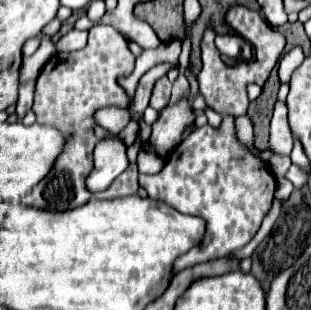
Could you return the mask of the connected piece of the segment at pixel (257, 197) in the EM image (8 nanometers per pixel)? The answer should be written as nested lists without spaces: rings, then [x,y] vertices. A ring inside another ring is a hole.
[[[225,115],[219,127],[199,127],[193,133],[189,133],[187,139],[183,139],[171,153],[171,157],[167,157],[167,163],[163,167],[161,173],[157,175],[141,175],[139,177],[139,185],[147,189],[151,199],[159,199],[165,201],[167,205],[175,207],[181,213],[189,213],[189,215],[199,215],[207,221],[207,233],[205,239],[199,247],[193,247],[189,253],[181,255],[175,261],[175,273],[191,267],[195,263],[203,263],[203,261],[211,261],[211,259],[219,259],[225,257],[233,251],[243,249],[259,231],[263,217],[267,215],[275,189],[277,189],[277,181],[273,171],[269,169],[269,161],[261,159],[257,153],[253,153],[249,147],[245,147],[239,139],[237,139],[237,131],[235,131],[235,117],[233,115]]]

